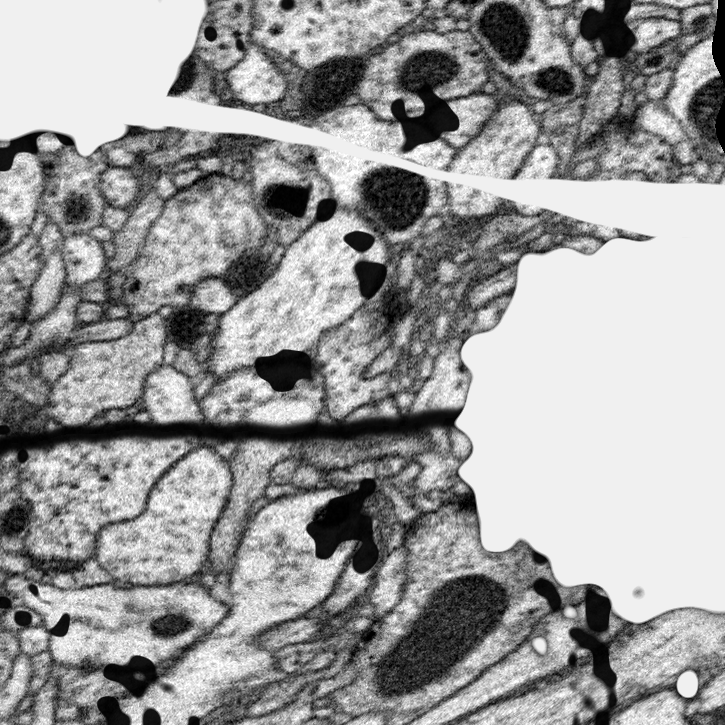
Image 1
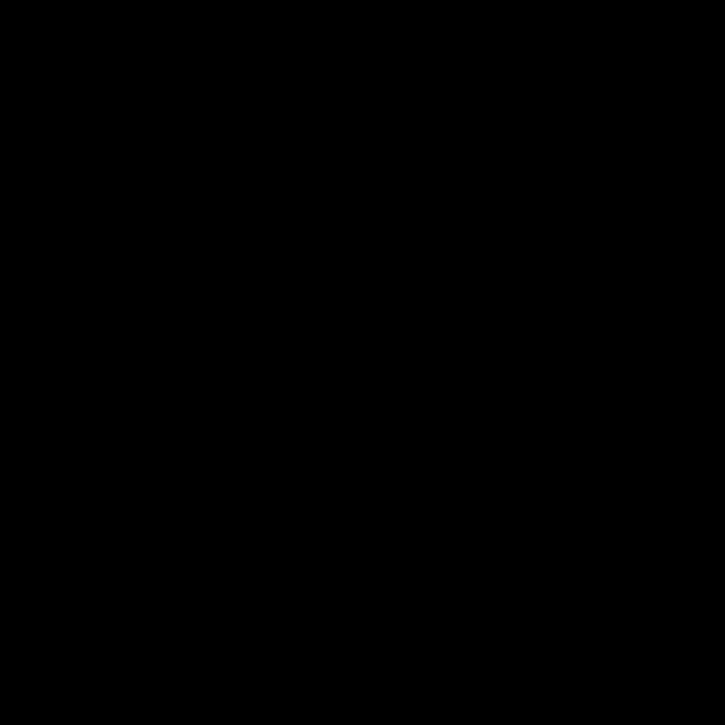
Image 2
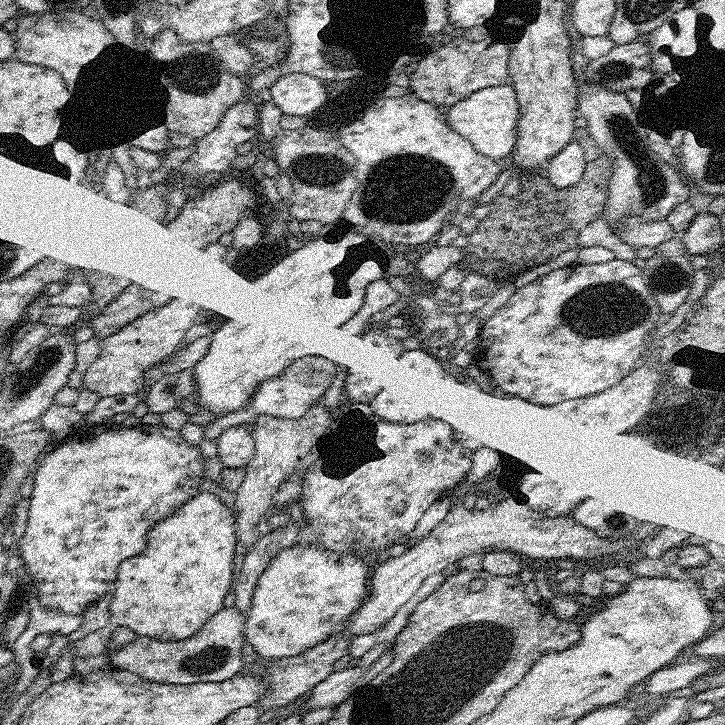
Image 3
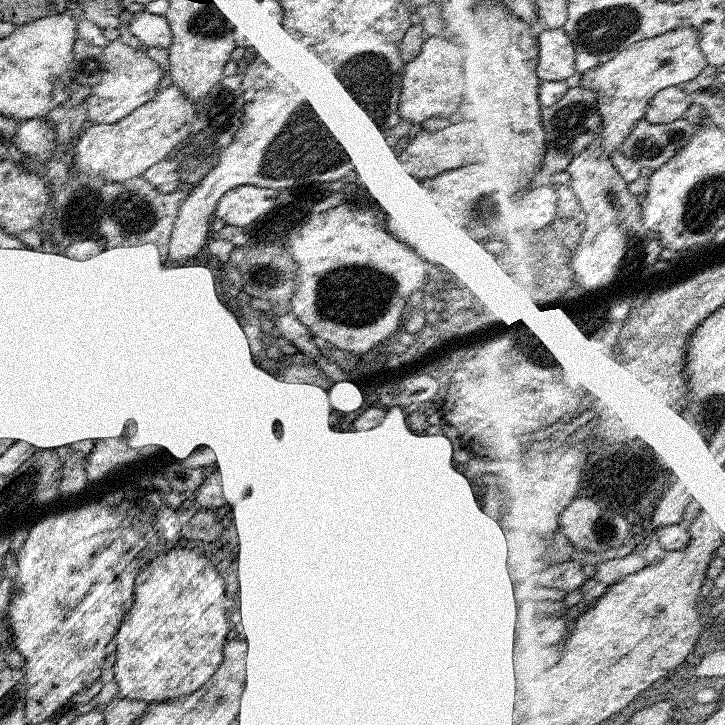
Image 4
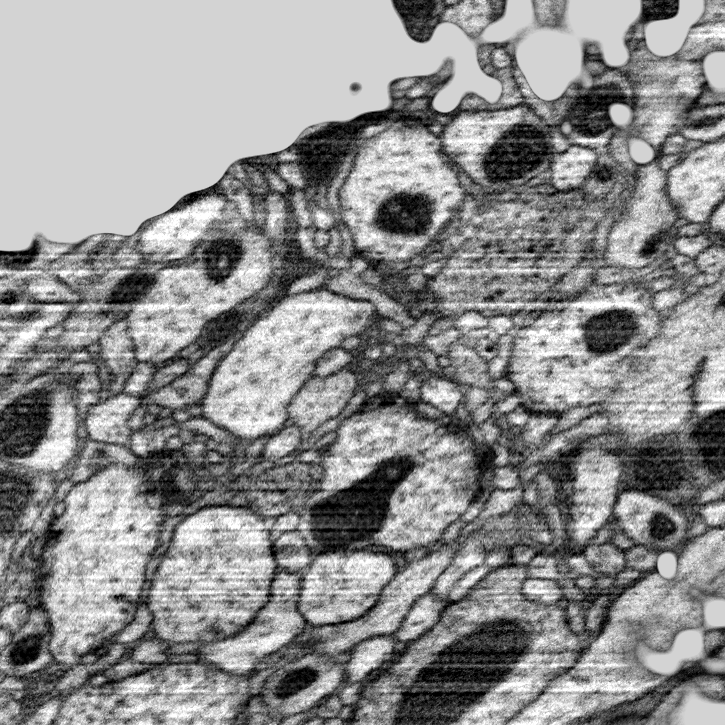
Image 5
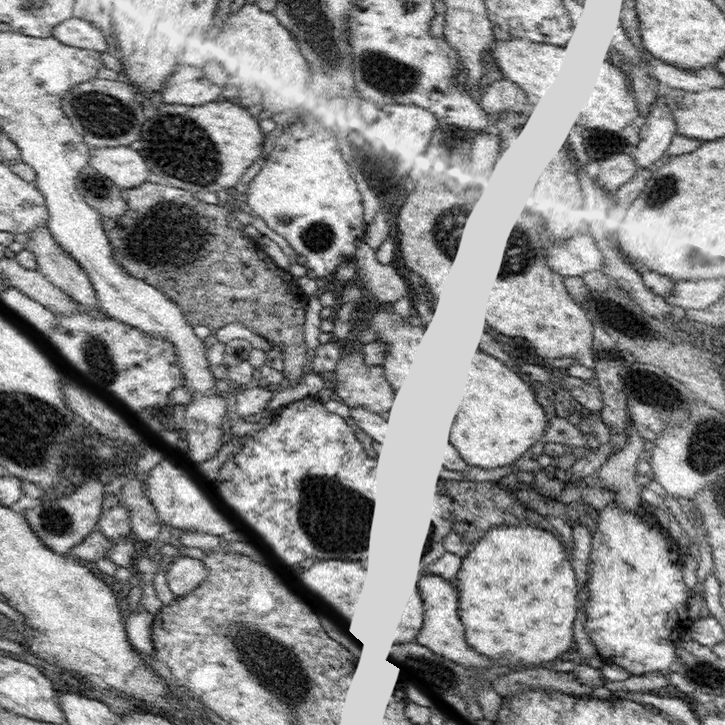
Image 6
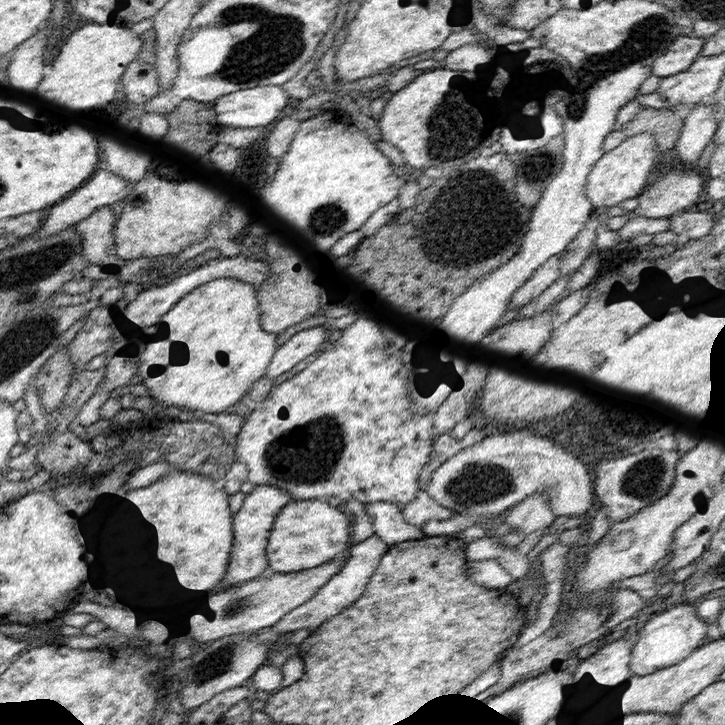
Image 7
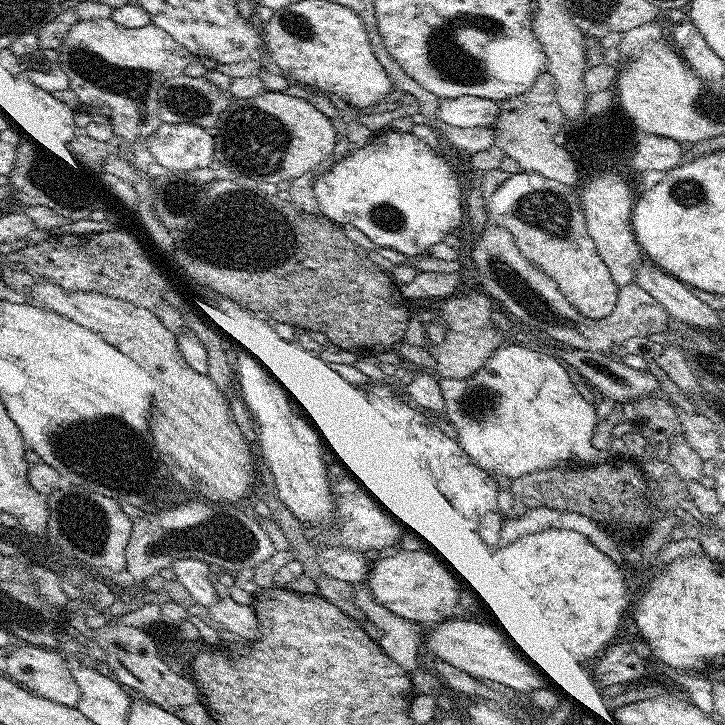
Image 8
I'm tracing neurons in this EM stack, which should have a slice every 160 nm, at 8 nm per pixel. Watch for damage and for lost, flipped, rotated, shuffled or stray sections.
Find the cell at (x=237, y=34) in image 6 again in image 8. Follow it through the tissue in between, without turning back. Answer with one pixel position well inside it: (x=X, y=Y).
(x=321, y=45)

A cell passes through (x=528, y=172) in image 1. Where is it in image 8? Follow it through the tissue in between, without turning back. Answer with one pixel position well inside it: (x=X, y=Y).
(x=183, y=146)

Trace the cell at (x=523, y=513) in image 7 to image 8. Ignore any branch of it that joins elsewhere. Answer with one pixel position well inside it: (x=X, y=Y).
(x=192, y=575)

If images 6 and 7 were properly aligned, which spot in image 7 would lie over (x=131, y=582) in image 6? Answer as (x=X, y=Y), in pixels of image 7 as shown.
(x=554, y=543)

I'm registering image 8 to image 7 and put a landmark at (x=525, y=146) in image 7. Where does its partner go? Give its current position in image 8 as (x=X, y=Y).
(x=186, y=164)

